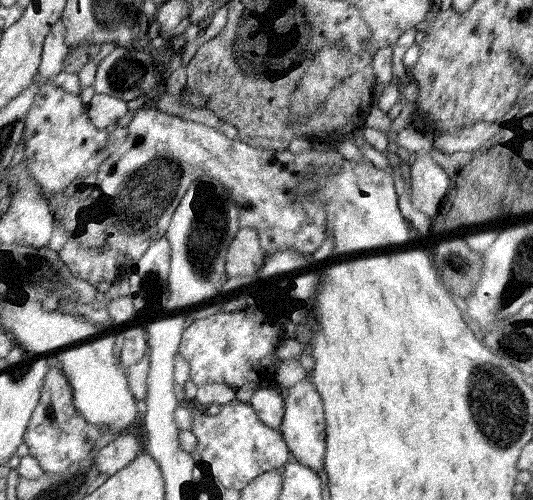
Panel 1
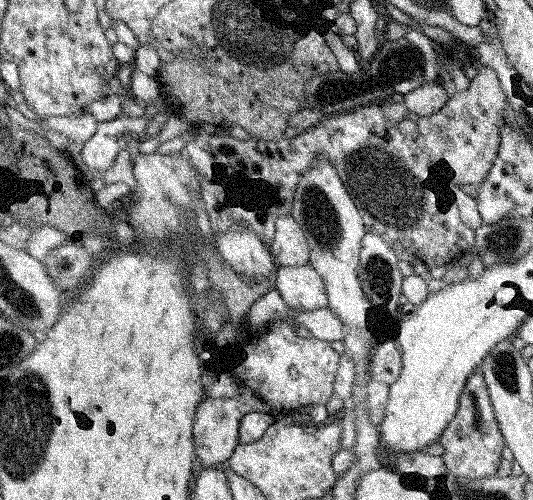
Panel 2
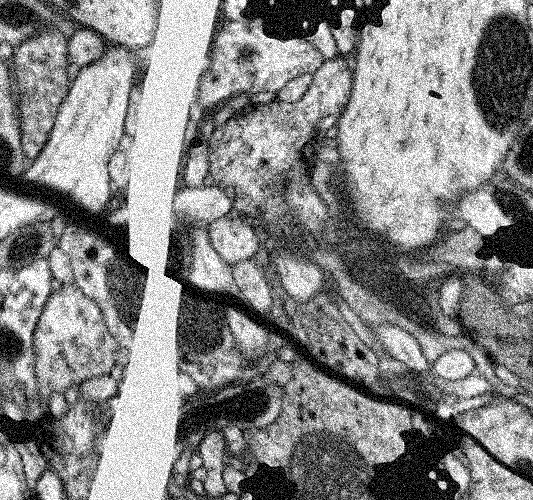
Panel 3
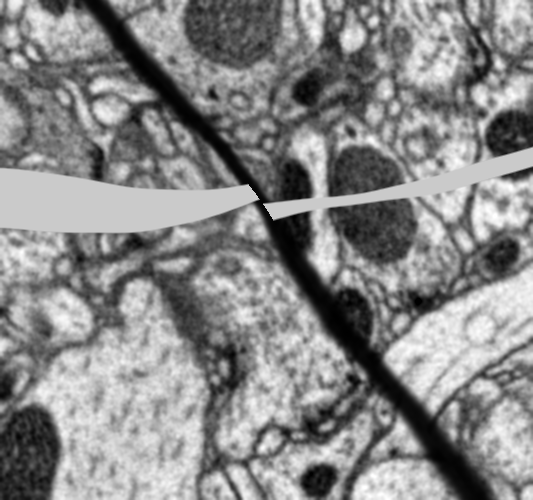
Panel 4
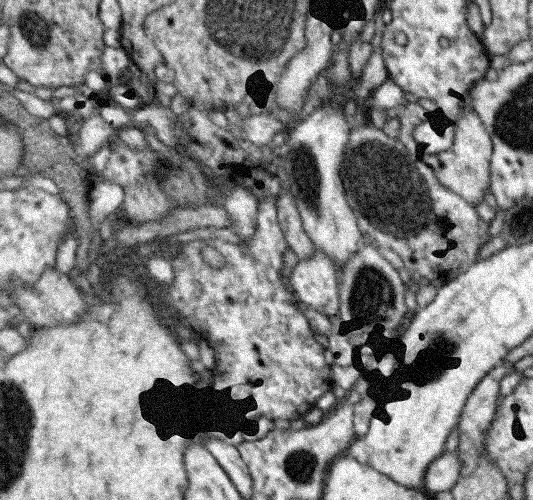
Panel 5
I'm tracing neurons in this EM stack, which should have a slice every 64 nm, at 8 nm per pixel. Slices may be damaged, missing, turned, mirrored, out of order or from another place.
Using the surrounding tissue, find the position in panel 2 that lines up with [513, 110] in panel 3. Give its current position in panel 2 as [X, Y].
[12, 395]

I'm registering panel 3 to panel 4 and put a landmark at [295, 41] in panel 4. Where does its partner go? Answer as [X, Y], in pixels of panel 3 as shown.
[268, 447]

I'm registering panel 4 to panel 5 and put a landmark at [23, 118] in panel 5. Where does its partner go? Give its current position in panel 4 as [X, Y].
[32, 89]

